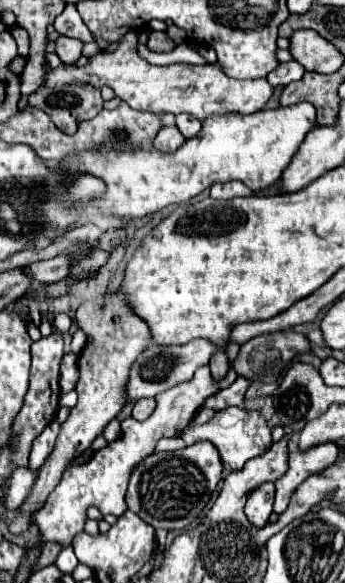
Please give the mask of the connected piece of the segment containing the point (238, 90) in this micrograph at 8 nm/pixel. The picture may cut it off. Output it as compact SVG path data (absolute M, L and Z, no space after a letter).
M130 30L122 40L116 52L96 54L90 58L88 66L82 68L64 68L58 66L46 78L46 86L62 86L62 84L94 84L102 88L104 84L112 86L112 90L128 102L136 110L146 112L172 112L172 114L192 114L198 120L204 120L212 114L252 114L262 110L266 102L274 94L274 86L266 78L254 80L234 80L226 76L216 64L192 66L192 64L168 64L168 66L154 66L148 64L144 58L136 54L136 32Z

